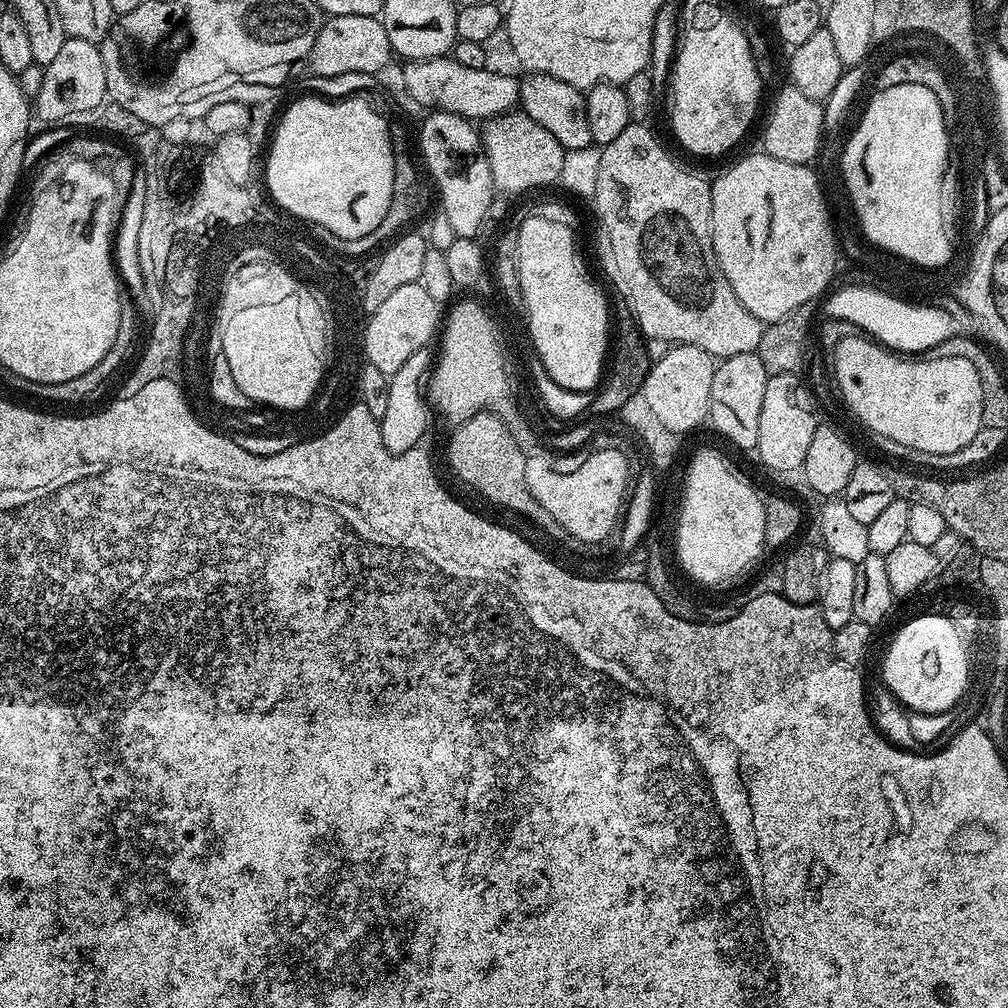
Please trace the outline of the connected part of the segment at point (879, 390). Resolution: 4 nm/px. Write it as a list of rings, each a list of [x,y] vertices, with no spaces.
[[[852,334],[856,336],[844,336],[836,344],[836,353],[832,356],[832,372],[836,375],[836,384],[848,403],[848,408],[869,428],[880,435],[881,441],[902,442],[902,446],[910,446],[914,450],[922,450],[926,454],[954,454],[954,450],[962,450],[962,446],[978,434],[982,426],[982,382],[978,378],[978,370],[974,370],[974,362],[966,362],[966,358],[938,358],[929,355],[927,358],[905,358],[895,351],[889,350],[879,342],[873,342],[867,335]]]

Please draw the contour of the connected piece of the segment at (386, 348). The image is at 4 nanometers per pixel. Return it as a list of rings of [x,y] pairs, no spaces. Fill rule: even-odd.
[[[418,282],[410,286],[401,286],[395,294],[390,294],[378,310],[374,310],[368,316],[366,326],[366,338],[364,339],[363,359],[372,364],[382,374],[391,378],[418,350],[428,348],[437,335],[442,324],[441,305],[430,299],[430,294]],[[436,332],[436,333],[435,333]]]

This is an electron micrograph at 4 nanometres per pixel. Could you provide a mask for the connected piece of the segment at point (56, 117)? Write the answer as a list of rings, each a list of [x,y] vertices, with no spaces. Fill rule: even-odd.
[[[82,38],[65,39],[54,62],[44,65],[42,90],[34,101],[34,112],[50,122],[68,122],[71,116],[91,114],[108,96],[106,66],[102,62],[100,44],[91,44]]]

